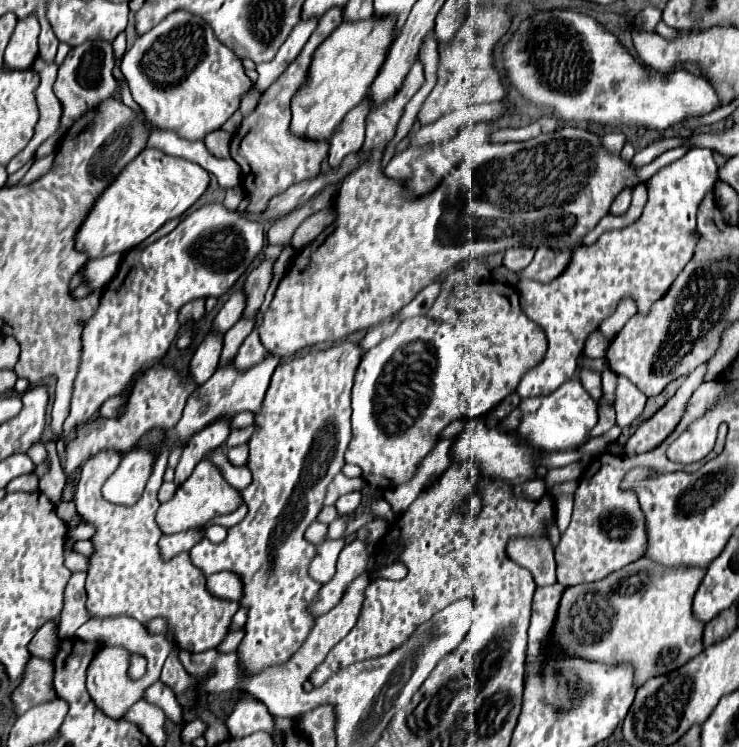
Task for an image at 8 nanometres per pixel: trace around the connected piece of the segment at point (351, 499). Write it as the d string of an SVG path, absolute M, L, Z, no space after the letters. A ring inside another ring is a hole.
M359 492L343 494L343 496L335 502L337 514L339 514L339 516L343 516L343 514L347 514L347 512L353 512L353 508L357 508L357 500L361 500L361 494L359 494Z

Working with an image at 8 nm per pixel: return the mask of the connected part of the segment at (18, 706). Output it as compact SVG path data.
M31 656L21 686L13 692L15 712L21 716L29 708L57 698L53 692L53 662Z

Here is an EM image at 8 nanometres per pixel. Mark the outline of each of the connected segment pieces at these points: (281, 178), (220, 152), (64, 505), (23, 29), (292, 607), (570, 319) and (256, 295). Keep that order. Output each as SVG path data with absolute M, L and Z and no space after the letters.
M333 8L333 10L325 12L325 16L319 18L315 32L311 34L311 38L303 46L297 60L277 78L277 82L273 82L269 86L269 90L263 92L255 110L241 120L241 126L237 130L239 154L243 156L245 164L251 170L251 176L253 176L253 180L245 182L245 190L249 194L247 212L251 212L251 214L265 212L269 200L277 194L283 194L289 186L317 176L321 162L327 158L327 152L329 152L327 140L311 140L311 138L299 138L299 136L291 134L291 130L289 130L291 98L297 94L297 90L307 80L309 66L313 60L313 52L341 22L343 22L341 8Z
M217 130L217 132L207 134L203 142L215 156L229 158L229 140L231 140L231 134L227 134L225 130Z
M62 502L56 507L56 514L63 520L65 523L68 523L75 514L77 514L75 503L71 502Z
M29 16L29 20L21 20L17 22L13 36L5 48L5 68L7 70L27 70L31 68L33 60L39 54L39 46L37 46L37 38L39 38L39 22L35 16Z
M341 342L327 350L307 352L289 362L281 362L273 372L271 384L265 392L261 410L255 414L255 432L251 434L249 446L249 470L253 482L245 488L243 500L247 504L247 516L243 522L229 528L227 538L221 544L213 544L203 538L191 548L191 560L205 576L211 572L229 570L243 580L241 606L249 608L249 620L245 624L245 638L239 646L241 670L245 674L261 672L261 668L283 664L299 648L301 640L309 634L315 618L309 614L309 604L317 594L319 582L311 580L307 566L315 554L315 546L303 538L303 532L311 522L315 522L319 510L323 508L325 488L333 476L343 468L343 454L351 440L351 386L355 370L361 362L363 350L353 342Z
M691 148L681 160L661 168L653 178L647 180L647 190L649 190L649 202L643 210L643 216L625 226L623 230L611 230L599 236L599 240L591 246L579 246L573 252L571 264L567 270L555 278L549 284L541 284L535 280L521 280L519 282L519 294L521 294L521 310L529 320L539 324L545 334L547 334L547 354L541 360L541 364L529 368L525 376L519 380L517 394L521 400L531 398L531 396L547 396L549 392L557 390L565 380L571 380L571 376L577 372L577 360L581 356L581 348L601 320L613 314L617 302L625 296L631 296L637 300L639 312L647 312L655 300L665 296L677 274L685 268L685 264L693 258L695 252L695 238L693 238L693 224L697 208L705 194L715 186L717 182L717 164L713 160L711 150L707 148Z
M263 260L245 280L245 294L247 294L247 308L245 308L245 318L253 318L257 310L263 304L265 292L273 280L273 260Z

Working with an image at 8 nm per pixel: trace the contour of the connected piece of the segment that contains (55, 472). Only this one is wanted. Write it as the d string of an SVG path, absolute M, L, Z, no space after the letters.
M51 439L45 444L46 451L50 457L50 471L39 480L39 491L45 494L55 506L59 504L61 492L65 487L67 476L60 466L56 442Z

